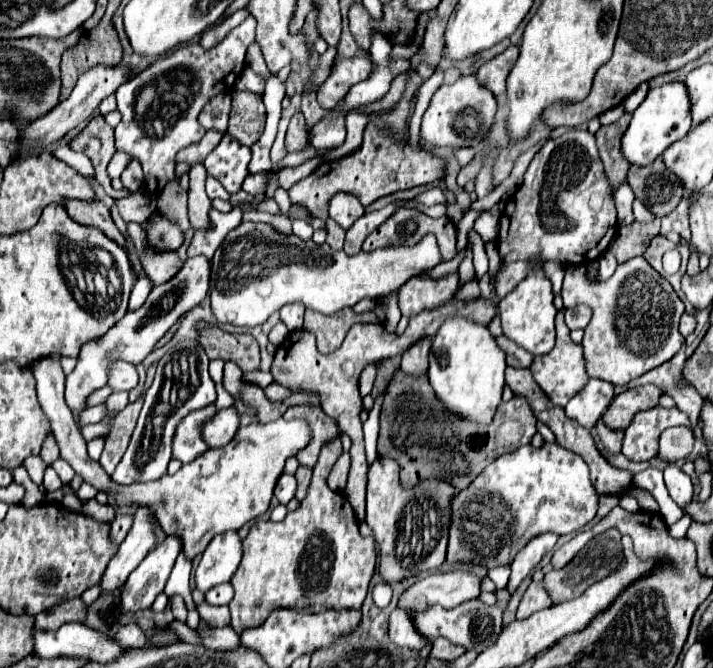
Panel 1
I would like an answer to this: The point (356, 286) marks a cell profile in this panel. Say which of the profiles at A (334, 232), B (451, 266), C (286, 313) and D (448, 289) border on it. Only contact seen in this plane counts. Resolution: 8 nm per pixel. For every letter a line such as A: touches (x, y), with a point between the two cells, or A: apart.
A: touches (331, 247)
B: touches (431, 268)
C: touches (293, 302)
D: touches (406, 282)

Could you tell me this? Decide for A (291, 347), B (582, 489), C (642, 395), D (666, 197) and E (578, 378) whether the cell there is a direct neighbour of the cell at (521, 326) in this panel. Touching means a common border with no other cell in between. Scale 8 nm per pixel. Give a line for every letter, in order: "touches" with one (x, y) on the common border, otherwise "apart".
A: touches (497, 308)
B: apart
C: apart
D: apart
E: touches (555, 338)

